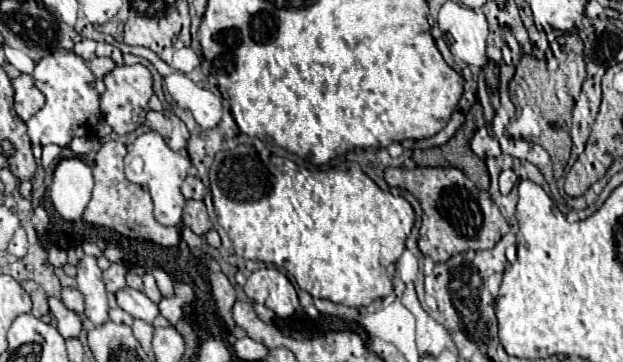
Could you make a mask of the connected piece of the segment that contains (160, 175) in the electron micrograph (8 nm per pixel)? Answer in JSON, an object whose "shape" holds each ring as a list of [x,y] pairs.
{"shape":[[[143,132],[131,146],[129,152],[125,156],[125,176],[127,180],[139,184],[143,190],[147,188],[147,192],[153,198],[155,204],[155,220],[163,226],[177,226],[181,224],[183,218],[183,206],[185,206],[185,198],[181,194],[181,182],[187,176],[191,162],[189,158],[173,152],[165,140],[157,134],[157,132]]]}

